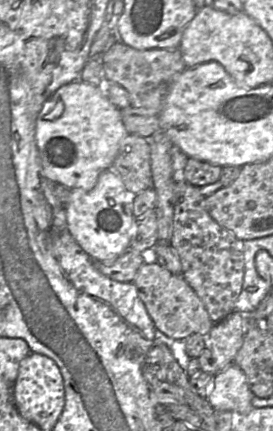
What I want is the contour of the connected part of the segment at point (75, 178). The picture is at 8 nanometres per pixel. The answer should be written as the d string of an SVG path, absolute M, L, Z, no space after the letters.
M73 81L58 88L43 104L35 123L35 141L47 176L67 188L91 190L99 175L112 168L122 140L128 134L120 110L99 86Z

